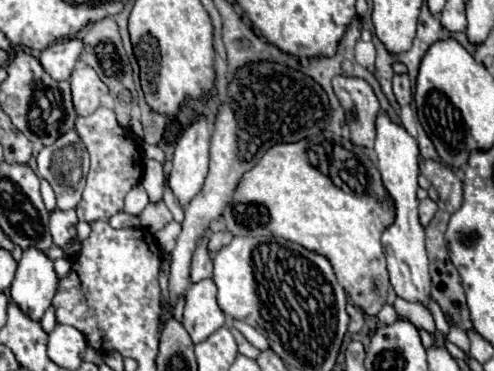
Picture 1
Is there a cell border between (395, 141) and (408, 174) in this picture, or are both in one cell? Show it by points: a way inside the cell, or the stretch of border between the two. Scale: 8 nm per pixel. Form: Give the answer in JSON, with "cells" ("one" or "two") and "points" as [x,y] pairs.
{"cells":"one","points":[[399,159]]}

